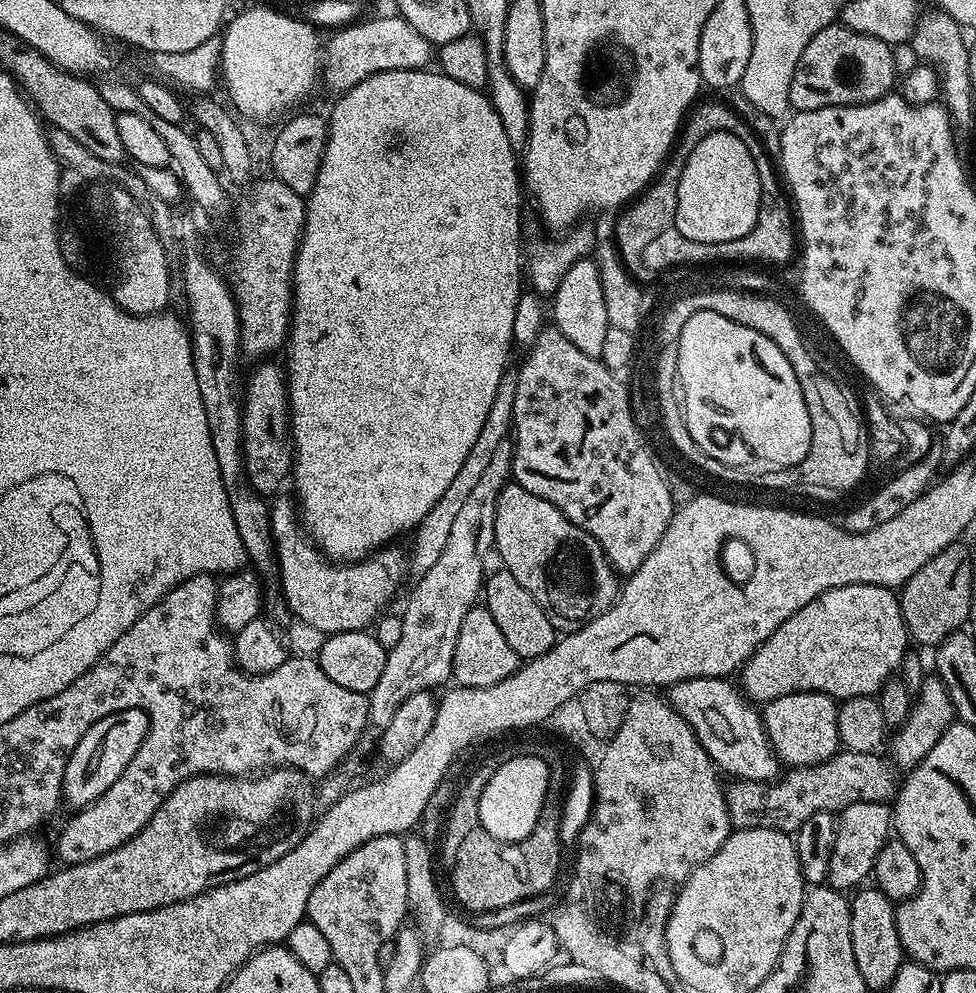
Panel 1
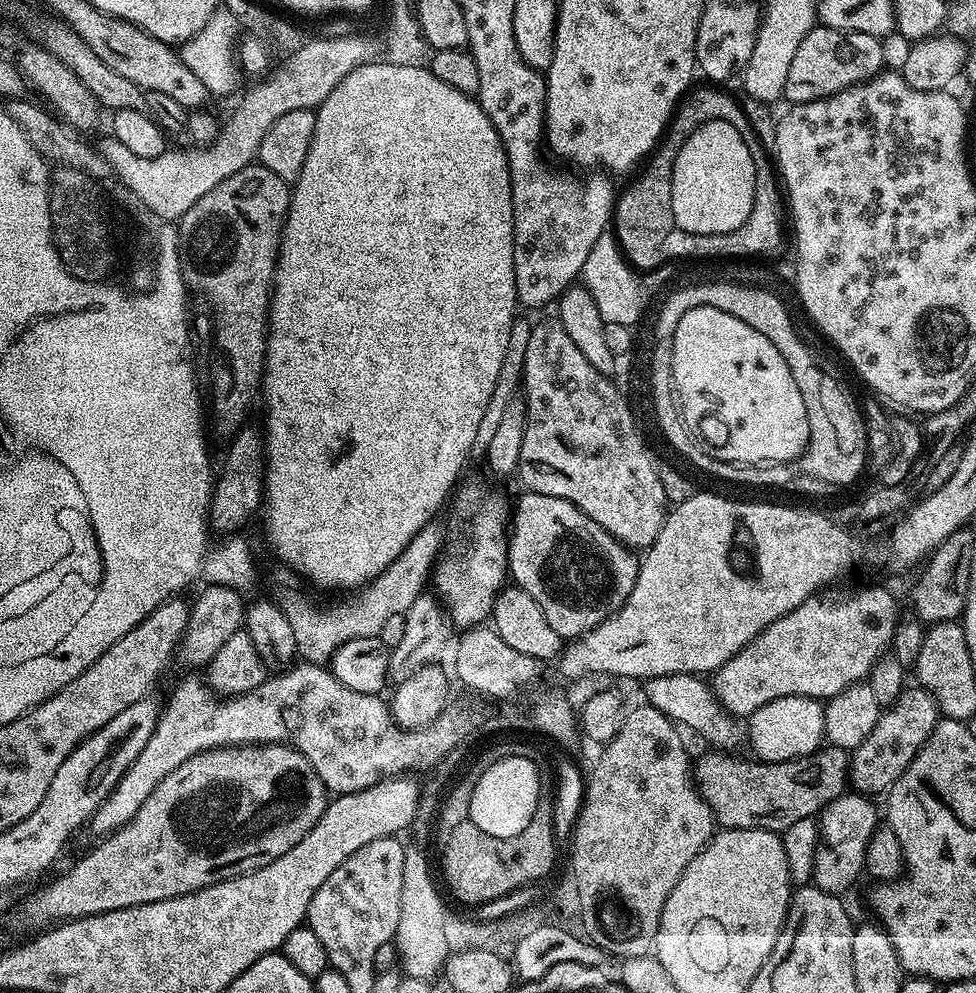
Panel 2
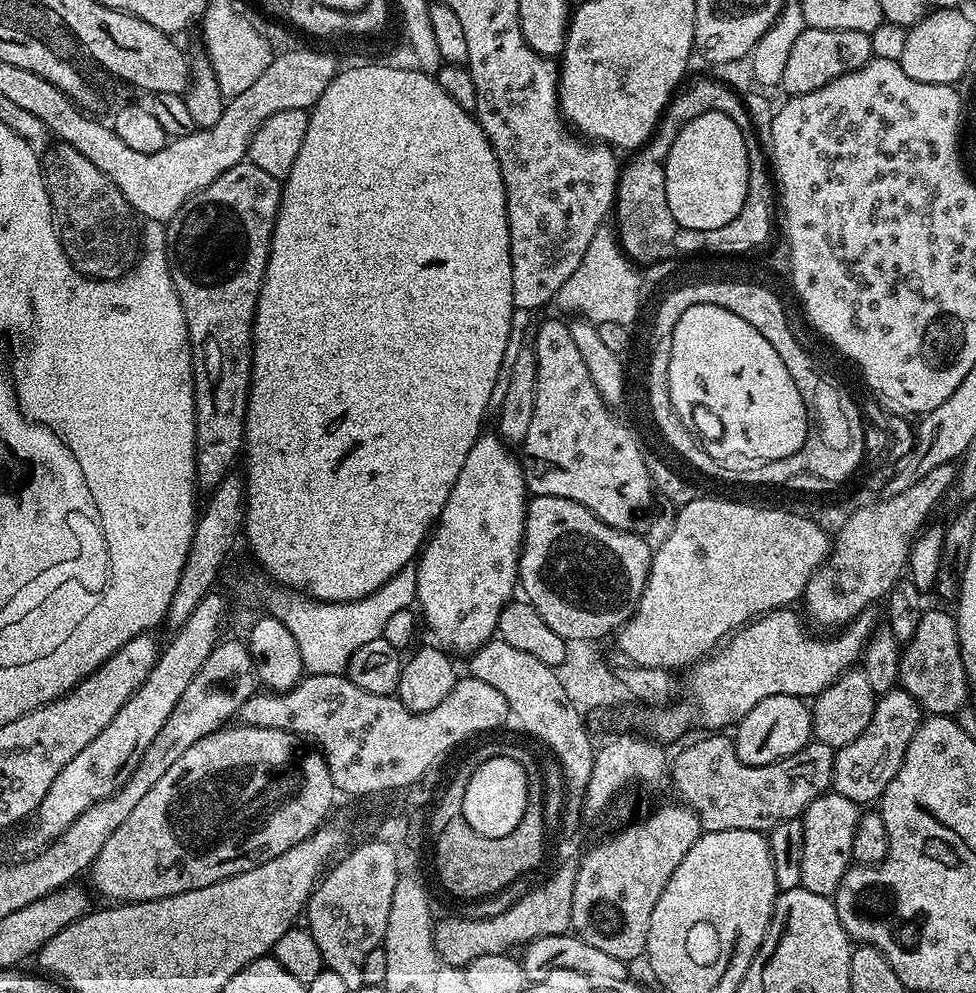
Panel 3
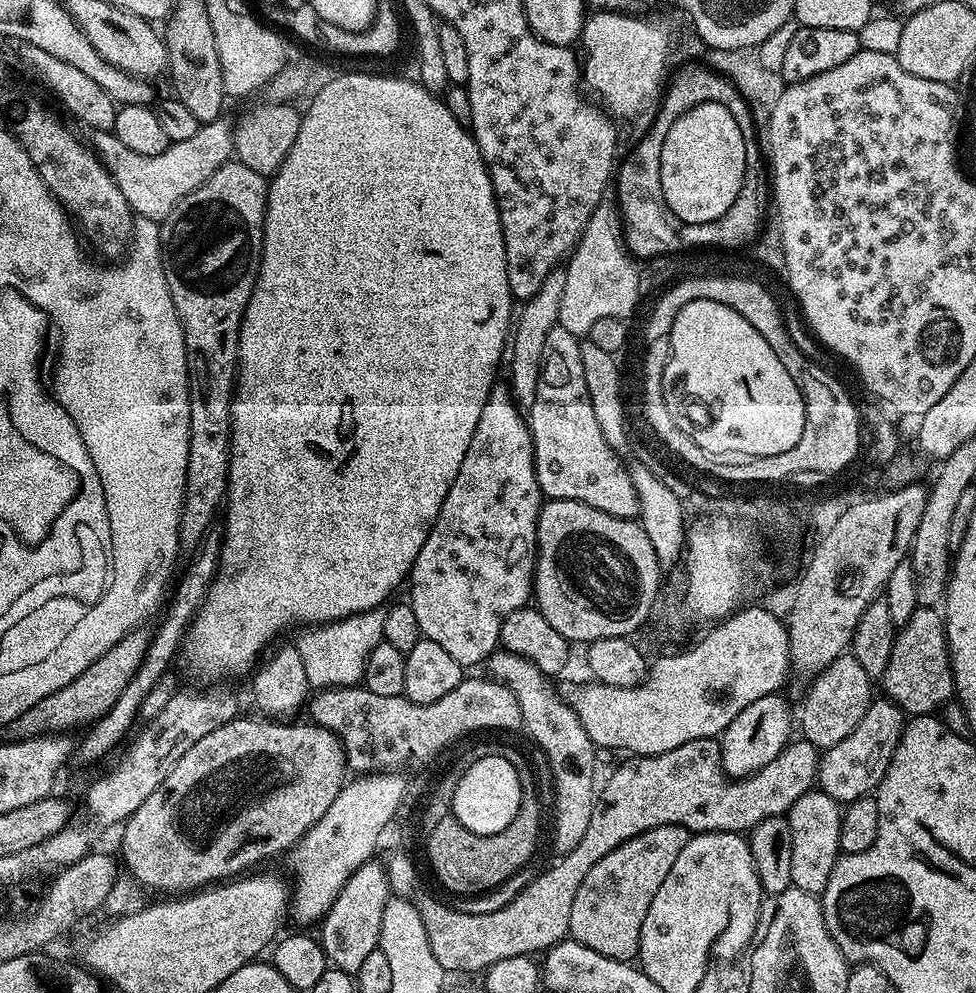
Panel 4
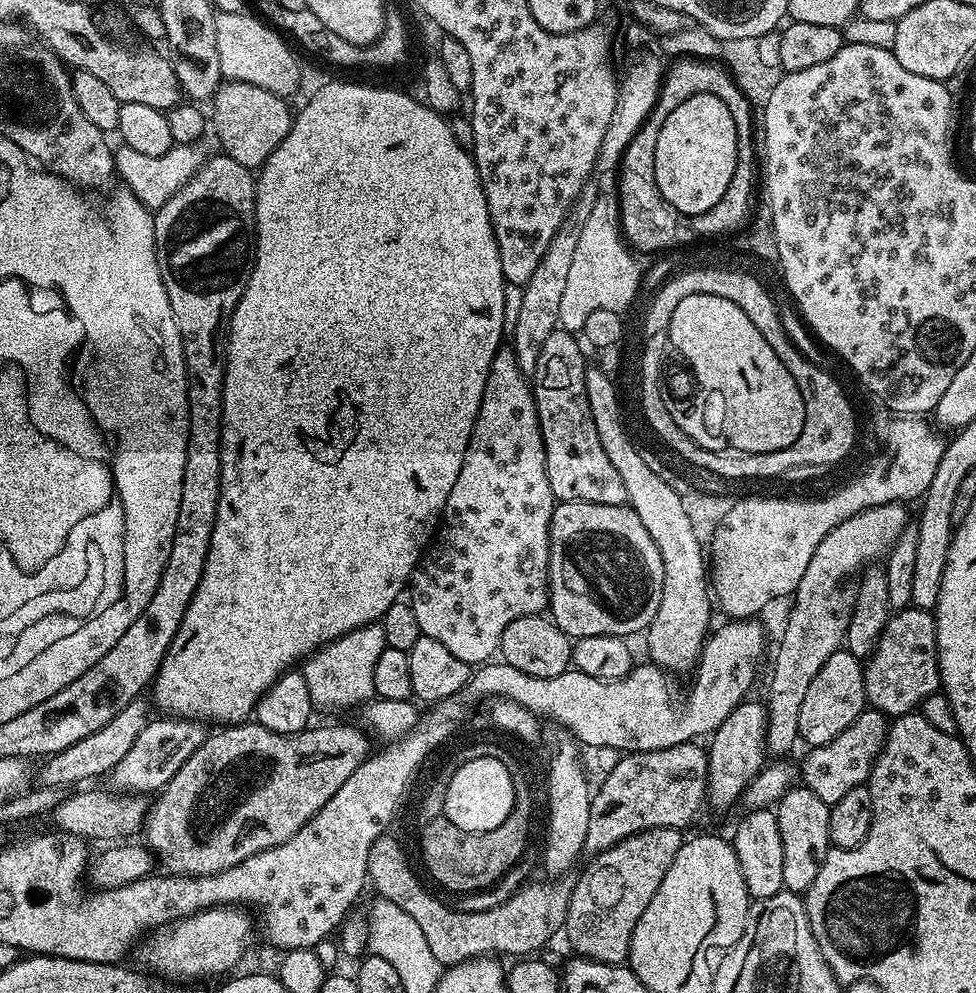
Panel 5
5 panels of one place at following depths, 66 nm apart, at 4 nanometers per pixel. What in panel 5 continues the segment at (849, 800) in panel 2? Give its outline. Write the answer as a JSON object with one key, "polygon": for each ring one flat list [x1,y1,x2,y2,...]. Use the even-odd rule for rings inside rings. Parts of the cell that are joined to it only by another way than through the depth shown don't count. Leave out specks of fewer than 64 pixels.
{"polygon":[[803,786,788,789,774,806,778,832,782,834,782,882,789,892,803,894,818,878,818,870,830,847,830,806]]}

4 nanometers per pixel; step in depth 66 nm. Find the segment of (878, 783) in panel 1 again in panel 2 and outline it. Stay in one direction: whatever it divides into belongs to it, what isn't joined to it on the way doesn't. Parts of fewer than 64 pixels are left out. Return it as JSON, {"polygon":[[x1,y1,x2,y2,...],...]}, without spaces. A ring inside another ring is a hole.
{"polygon":[[822,746,817,752,777,764,750,764,746,760,739,760,736,754,729,754,724,750,708,750,700,761,695,761,694,783,700,797,711,806,712,815,721,829,761,828,767,832,782,834,787,828,794,826,794,822,802,822,802,818,807,816,815,817,827,804,834,802,834,798,844,795,849,787,849,759,849,753,845,749,831,746]]}

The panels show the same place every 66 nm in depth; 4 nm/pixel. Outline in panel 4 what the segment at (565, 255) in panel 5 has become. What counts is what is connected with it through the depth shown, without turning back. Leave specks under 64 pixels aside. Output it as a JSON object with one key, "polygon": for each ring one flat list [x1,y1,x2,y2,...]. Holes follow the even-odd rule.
{"polygon":[[558,266,546,278,546,282,542,282,542,290,538,290,534,298,523,301,519,305,518,315,515,317,514,327,510,332,510,355,506,360,506,368,508,364,506,382,510,387,512,399,522,410,534,406,534,398,538,394,538,374,542,366,542,346,546,346,546,334,550,334,550,330,559,321,562,290,566,290,566,274,564,268]]}

